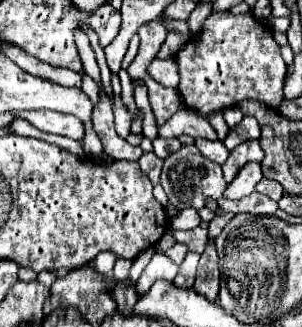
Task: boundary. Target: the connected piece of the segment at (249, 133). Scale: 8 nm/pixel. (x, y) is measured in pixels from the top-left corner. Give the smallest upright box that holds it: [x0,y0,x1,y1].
[224,125,260,151]

